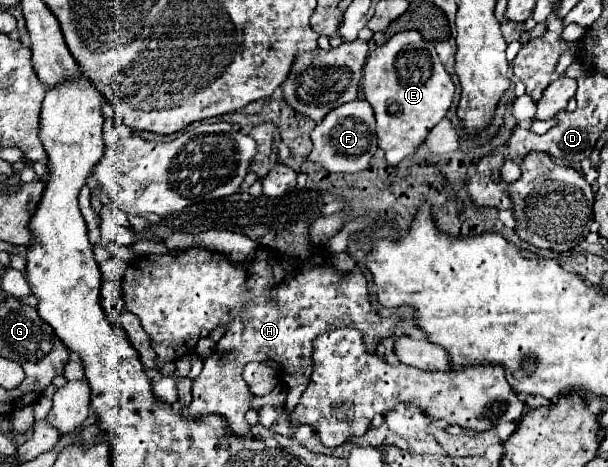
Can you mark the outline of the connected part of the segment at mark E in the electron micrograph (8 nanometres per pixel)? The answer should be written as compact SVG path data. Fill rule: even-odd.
M405 30L377 46L363 66L363 92L377 120L379 148L385 150L385 160L397 166L403 158L415 154L427 134L447 114L453 102L453 80L445 72L435 46L419 32Z

